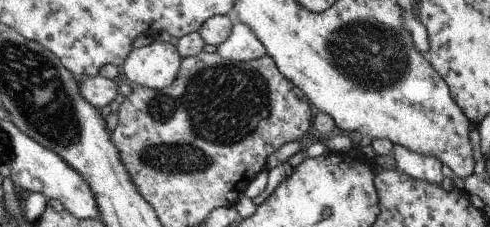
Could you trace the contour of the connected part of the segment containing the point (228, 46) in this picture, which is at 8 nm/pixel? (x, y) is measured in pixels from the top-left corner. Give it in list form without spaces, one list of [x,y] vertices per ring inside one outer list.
[[[234,21],[230,35],[218,47],[217,54],[224,59],[243,62],[266,56],[265,44],[257,38],[250,26]]]

